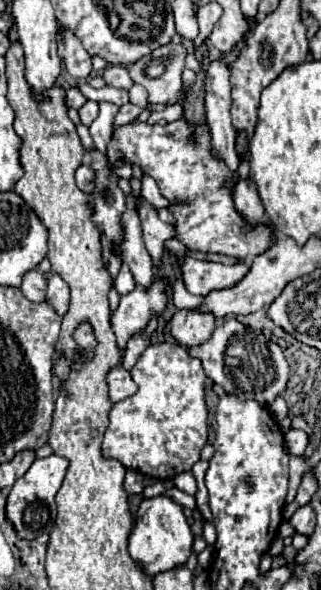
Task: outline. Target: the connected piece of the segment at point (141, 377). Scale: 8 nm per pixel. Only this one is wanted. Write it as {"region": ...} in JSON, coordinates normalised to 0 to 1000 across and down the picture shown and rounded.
{"region":[[[461,590],[405,627],[430,664],[343,695],[343,722],[324,732],[318,773],[380,783],[480,814],[536,814],[586,800],[648,749],[648,695],[636,681],[642,634],[629,617],[579,590]]]}

